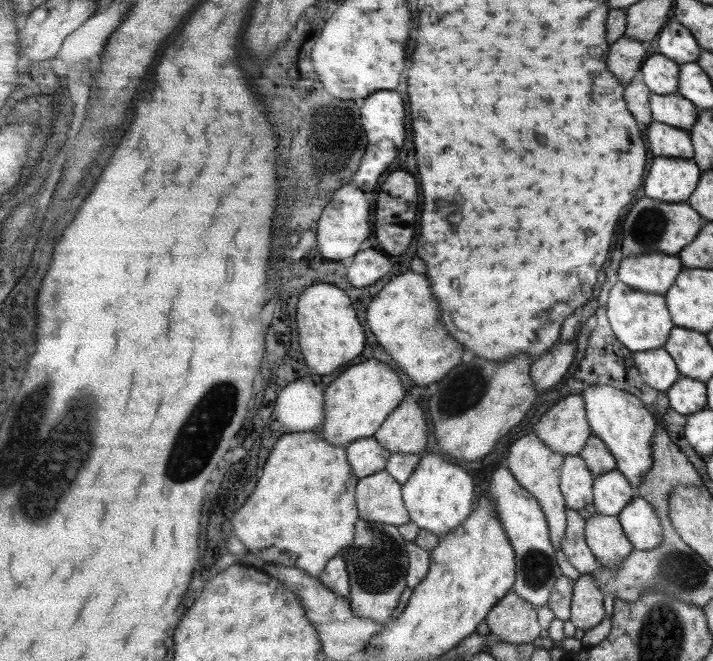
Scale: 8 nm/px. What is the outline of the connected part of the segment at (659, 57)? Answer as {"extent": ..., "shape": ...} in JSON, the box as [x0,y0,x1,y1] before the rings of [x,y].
{"extent":[641,53,680,95],"shape":[[[661,53],[654,54],[644,62],[641,76],[650,93],[672,95],[679,91],[680,64]]]}

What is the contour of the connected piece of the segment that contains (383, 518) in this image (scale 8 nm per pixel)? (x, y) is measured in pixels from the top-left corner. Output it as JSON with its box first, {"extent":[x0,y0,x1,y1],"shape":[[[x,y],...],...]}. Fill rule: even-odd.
{"extent":[357,469,411,526],"shape":[[[386,469],[359,479],[357,497],[360,518],[392,526],[407,525],[411,517],[403,502],[402,488],[402,484]]]}

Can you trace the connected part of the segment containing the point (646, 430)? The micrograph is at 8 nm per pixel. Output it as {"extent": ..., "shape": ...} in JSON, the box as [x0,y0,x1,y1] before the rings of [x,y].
{"extent":[582,384,657,493],"shape":[[[609,384],[589,386],[582,396],[594,436],[602,439],[611,454],[618,460],[618,470],[631,483],[636,493],[652,470],[652,443],[654,443],[657,424],[655,415],[639,398],[636,398],[636,395]]]}

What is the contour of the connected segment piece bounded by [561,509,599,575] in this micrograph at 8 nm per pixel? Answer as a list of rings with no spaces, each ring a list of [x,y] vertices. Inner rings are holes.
[[[567,509],[566,513],[567,528],[561,548],[580,575],[591,575],[599,569],[599,562],[596,554],[587,545],[586,520],[577,510]]]

